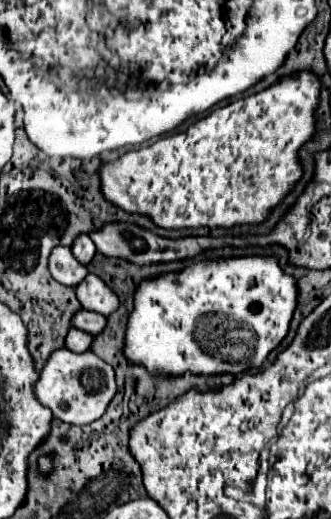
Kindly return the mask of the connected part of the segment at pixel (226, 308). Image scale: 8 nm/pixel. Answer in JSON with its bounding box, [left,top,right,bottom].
[124,258,296,374]

